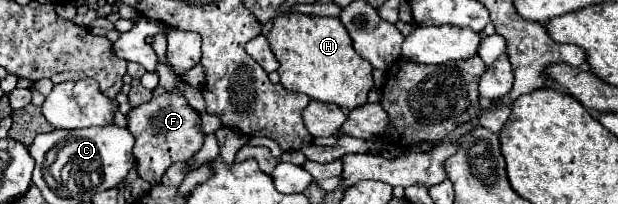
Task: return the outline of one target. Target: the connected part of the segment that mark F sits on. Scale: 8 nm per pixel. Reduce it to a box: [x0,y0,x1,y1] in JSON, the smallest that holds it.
[127,87,203,183]

